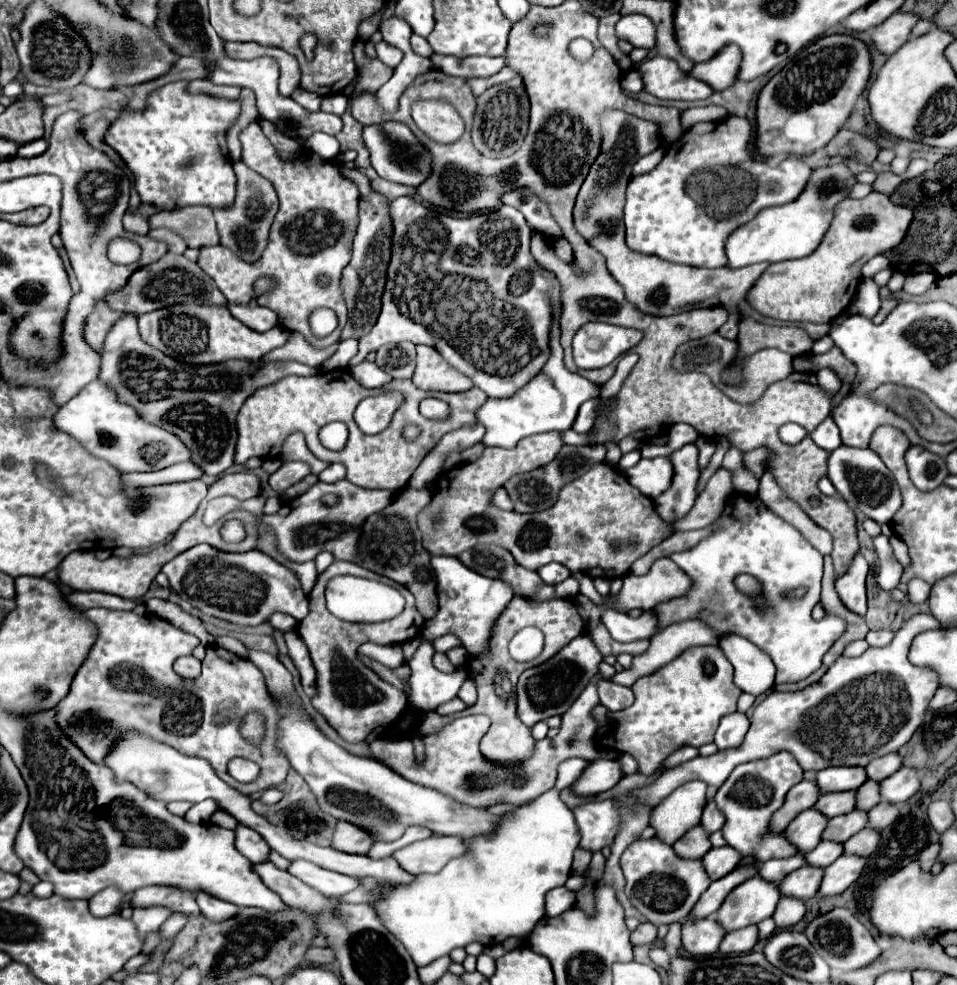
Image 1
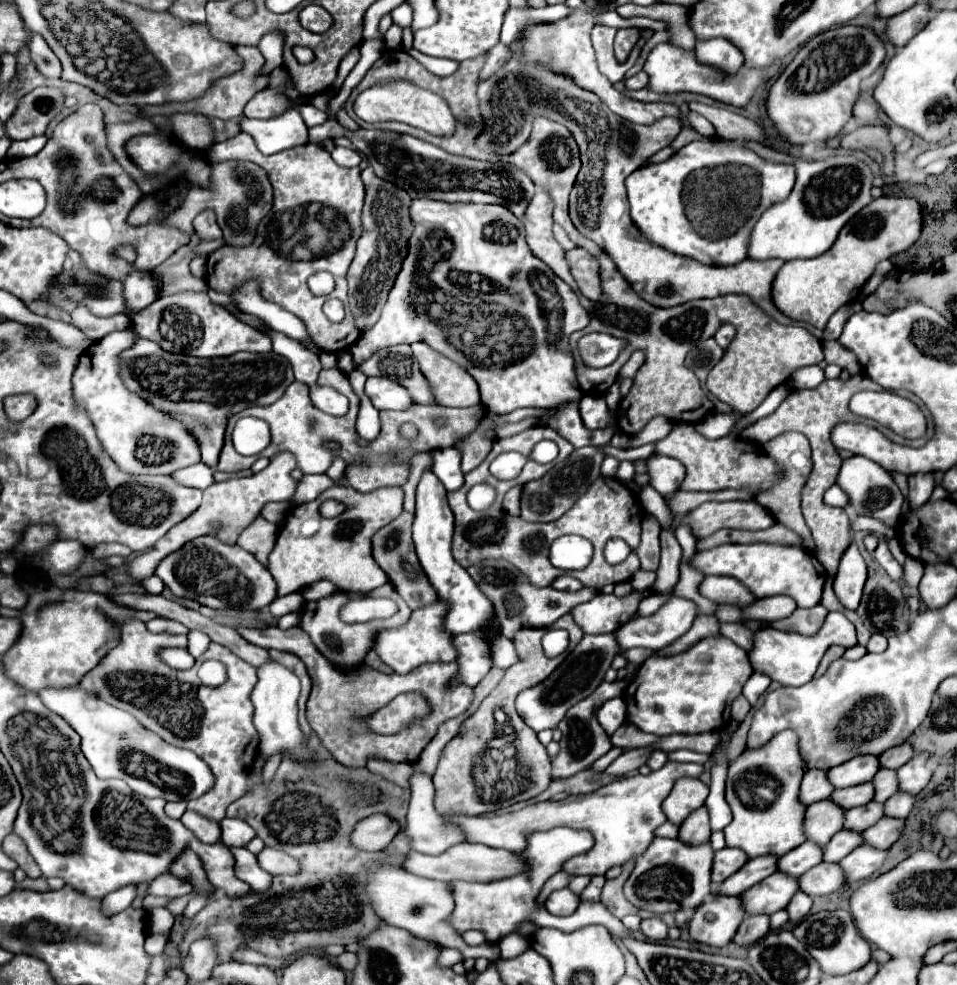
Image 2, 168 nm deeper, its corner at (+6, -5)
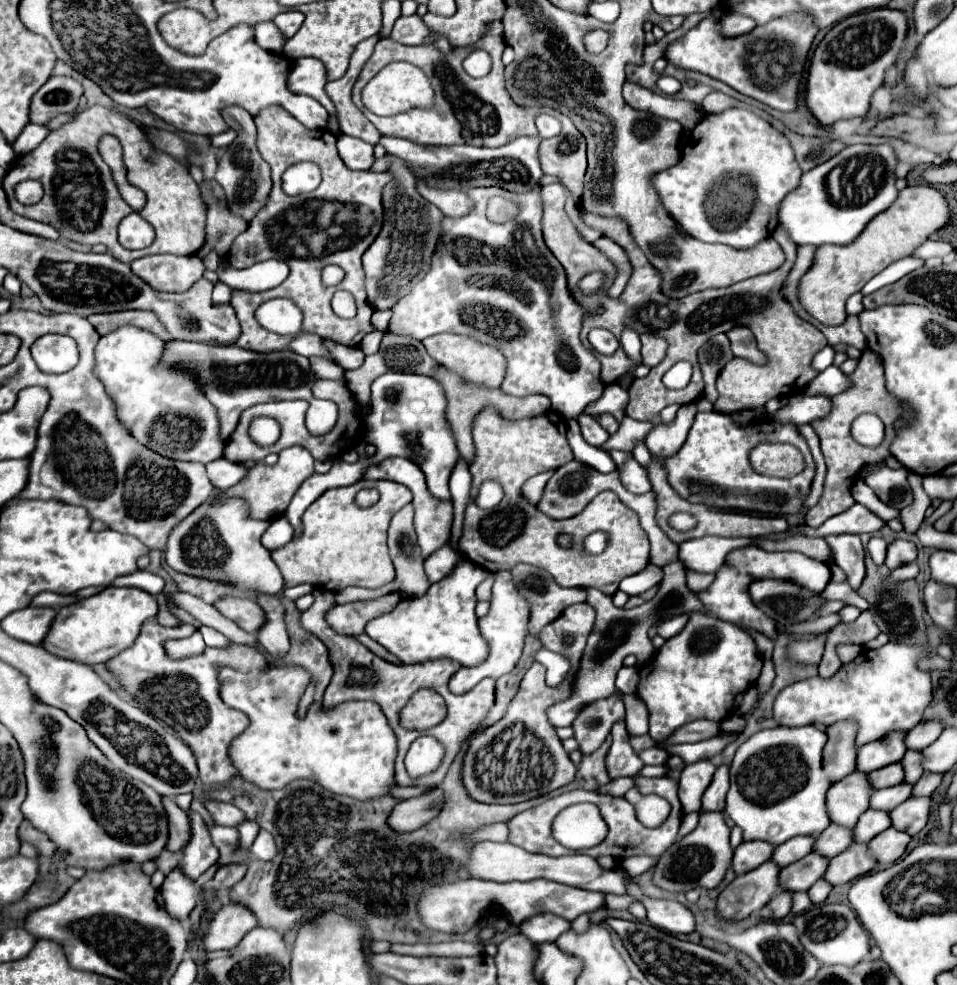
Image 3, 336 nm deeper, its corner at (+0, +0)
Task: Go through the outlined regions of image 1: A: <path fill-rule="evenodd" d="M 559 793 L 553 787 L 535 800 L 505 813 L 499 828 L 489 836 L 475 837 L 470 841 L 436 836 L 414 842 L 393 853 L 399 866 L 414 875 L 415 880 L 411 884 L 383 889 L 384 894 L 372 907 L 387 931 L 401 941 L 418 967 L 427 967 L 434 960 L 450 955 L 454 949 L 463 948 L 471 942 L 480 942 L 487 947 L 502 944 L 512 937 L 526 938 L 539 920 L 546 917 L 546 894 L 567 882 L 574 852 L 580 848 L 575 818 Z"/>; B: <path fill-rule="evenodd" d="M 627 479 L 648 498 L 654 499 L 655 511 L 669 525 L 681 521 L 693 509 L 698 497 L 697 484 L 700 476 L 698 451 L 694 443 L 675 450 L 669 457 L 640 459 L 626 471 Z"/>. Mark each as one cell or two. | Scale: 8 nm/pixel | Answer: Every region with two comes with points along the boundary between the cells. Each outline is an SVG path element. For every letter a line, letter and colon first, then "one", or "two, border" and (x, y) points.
A: two, border (466, 841), (466, 853), (451, 859), (435, 873), (423, 873), (415, 877)
B: two, border (668, 457), (672, 468), (670, 484), (653, 498)

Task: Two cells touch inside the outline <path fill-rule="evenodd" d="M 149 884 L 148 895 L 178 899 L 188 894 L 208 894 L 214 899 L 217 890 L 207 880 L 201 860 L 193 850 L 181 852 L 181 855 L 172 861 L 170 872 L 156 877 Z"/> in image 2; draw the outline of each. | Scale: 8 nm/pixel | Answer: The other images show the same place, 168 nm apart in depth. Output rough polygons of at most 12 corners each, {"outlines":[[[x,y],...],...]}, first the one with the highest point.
{"outlines":[[[193,850],[172,861],[172,876],[188,881],[192,894],[217,890],[207,880],[201,860]],[[171,872],[148,884],[148,895],[178,899],[192,894],[189,882]]]}

